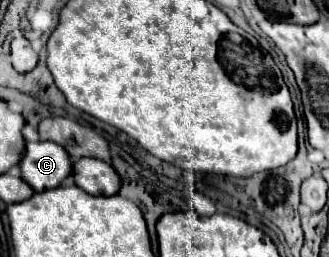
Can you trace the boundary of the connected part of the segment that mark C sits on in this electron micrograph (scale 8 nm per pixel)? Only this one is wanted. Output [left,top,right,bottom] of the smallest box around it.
[19,142,73,192]

